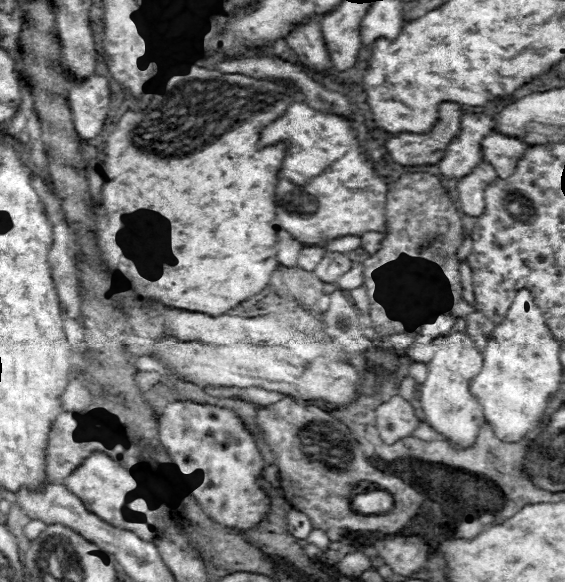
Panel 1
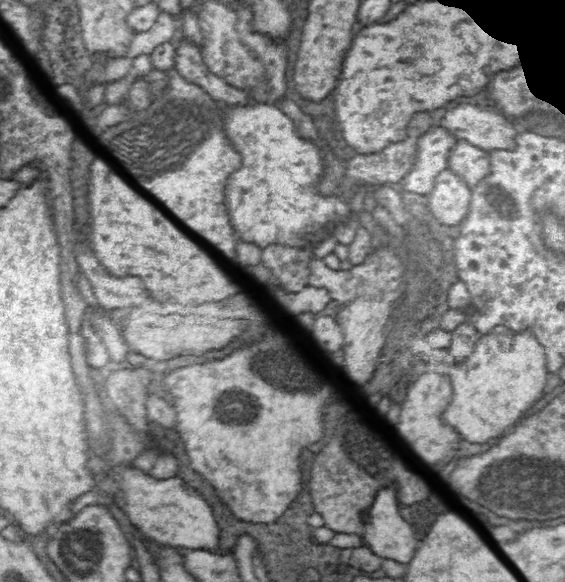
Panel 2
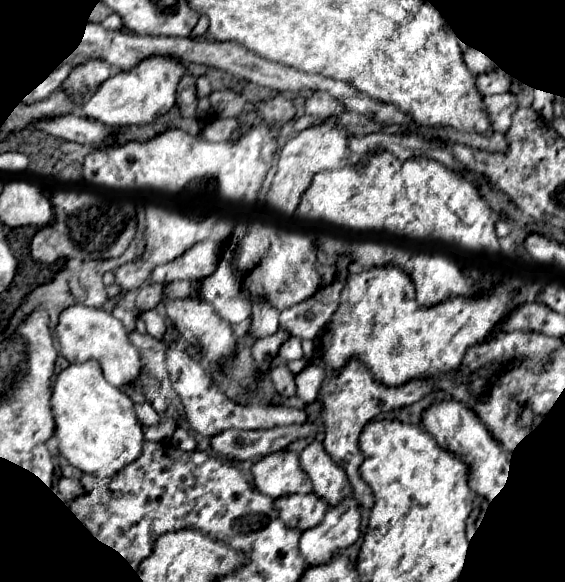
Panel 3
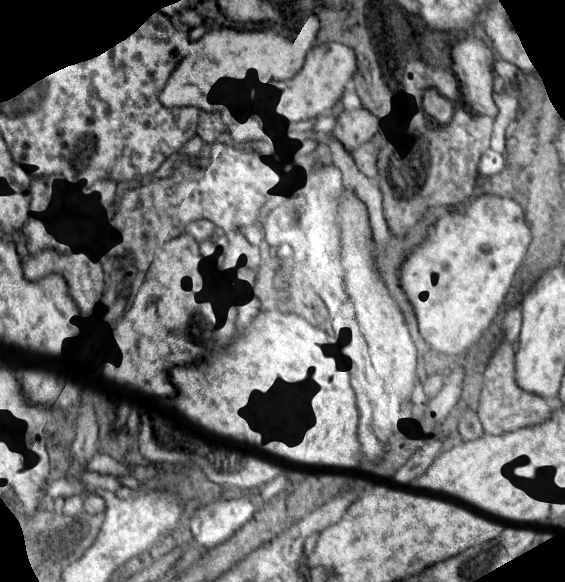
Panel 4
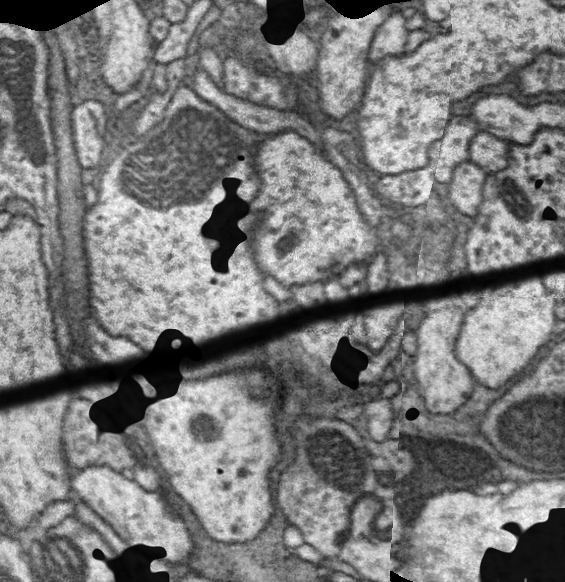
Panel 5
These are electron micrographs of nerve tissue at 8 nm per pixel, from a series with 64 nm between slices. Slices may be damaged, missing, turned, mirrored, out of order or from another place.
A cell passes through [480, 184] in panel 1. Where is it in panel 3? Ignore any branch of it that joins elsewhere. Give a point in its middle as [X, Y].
[274, 474]

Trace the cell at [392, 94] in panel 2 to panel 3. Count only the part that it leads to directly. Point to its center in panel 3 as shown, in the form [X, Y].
[414, 543]

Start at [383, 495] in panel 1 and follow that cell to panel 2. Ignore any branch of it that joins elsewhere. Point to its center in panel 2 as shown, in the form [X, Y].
[387, 534]

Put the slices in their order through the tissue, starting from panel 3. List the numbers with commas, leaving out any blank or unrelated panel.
3, 2, 5, 4, 1

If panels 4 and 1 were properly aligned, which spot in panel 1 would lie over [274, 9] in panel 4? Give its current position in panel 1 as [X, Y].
[548, 433]

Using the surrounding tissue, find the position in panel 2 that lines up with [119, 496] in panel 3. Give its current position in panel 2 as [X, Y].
[545, 326]

